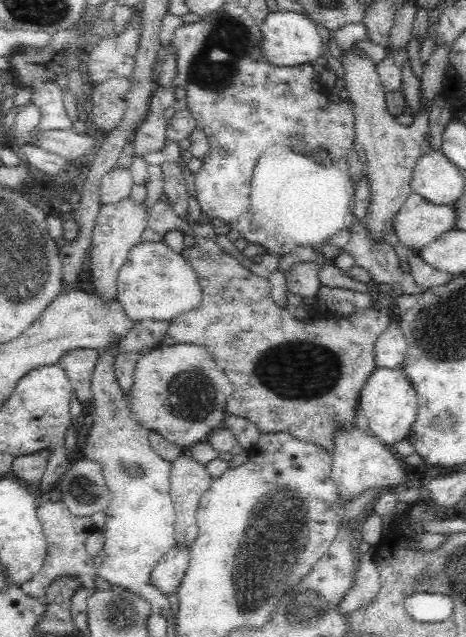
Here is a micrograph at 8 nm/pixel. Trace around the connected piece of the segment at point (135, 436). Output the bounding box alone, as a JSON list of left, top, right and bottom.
[84,345,175,617]

